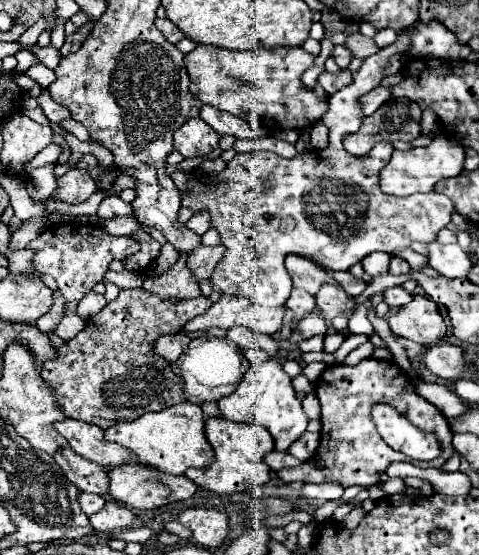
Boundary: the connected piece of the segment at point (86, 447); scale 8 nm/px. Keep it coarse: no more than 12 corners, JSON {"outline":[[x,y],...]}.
{"outline":[[64,418],[54,428],[100,466],[130,464],[124,446],[94,424]]}

